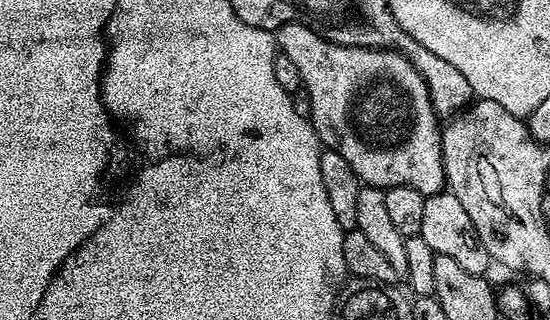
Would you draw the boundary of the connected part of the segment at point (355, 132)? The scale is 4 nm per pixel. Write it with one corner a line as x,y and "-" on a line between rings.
300,22
281,25
279,30
274,32
274,36
276,48
285,57
289,57
289,60
293,61
294,65
297,65
303,83
302,88
309,93
309,100
312,102
310,120
312,125
315,126
315,132
320,144
324,148
341,153
341,157
345,157
345,161
349,161
349,169
353,169
353,173
357,173
360,184
368,187
382,187
384,189
396,187
397,185
409,185
409,189
417,189
425,196
435,195
438,191
444,190
447,178
445,177
443,154
441,153
441,141
443,140
441,119
433,109
431,98
429,97
429,89
425,85
421,73
400,51
393,51
382,47
346,47
345,45
337,45
324,39
314,27

